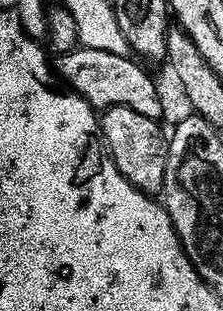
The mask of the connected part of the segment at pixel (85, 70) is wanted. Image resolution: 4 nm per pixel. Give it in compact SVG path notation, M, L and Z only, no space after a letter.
M80 46L71 52L60 53L56 59L56 75L72 91L78 92L94 110L104 110L111 106L131 106L131 110L147 118L155 121L162 119L161 92L157 89L156 82L140 68L142 65L136 59L107 54L107 50L91 50Z

